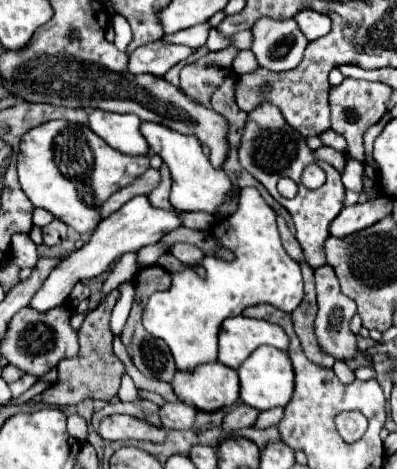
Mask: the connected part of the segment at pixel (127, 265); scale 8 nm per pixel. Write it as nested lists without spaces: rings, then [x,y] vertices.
[[[127,253],[121,257],[121,261],[115,263],[115,269],[111,271],[111,275],[107,277],[105,285],[103,285],[103,297],[115,289],[117,285],[121,285],[123,281],[129,281],[135,277],[135,263],[137,263],[137,255],[135,253]]]

